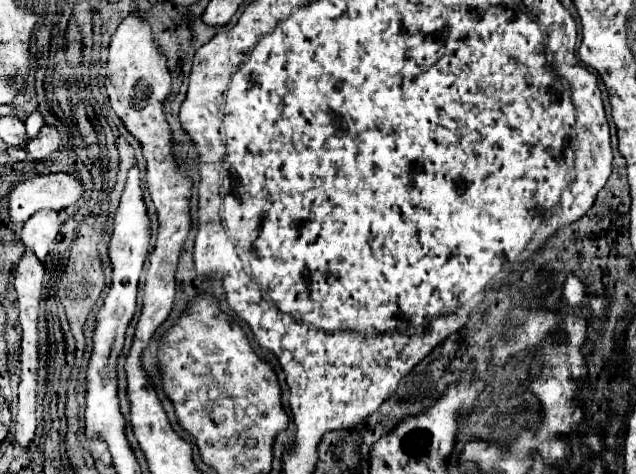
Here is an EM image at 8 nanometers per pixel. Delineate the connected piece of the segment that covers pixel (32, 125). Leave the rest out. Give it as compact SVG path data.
M35 110L33 114L29 114L29 118L25 120L25 128L27 128L27 142L33 140L39 134L39 128L43 126L43 118L39 114L39 110Z

